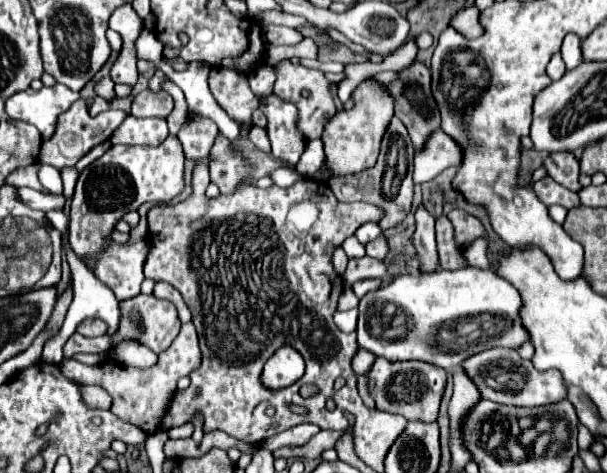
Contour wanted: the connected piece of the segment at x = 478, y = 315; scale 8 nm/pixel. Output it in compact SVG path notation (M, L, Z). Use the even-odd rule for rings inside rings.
M458 268L458 270L438 270L438 272L430 272L430 274L420 274L420 276L398 276L394 278L388 286L378 288L374 292L368 292L364 298L360 298L358 304L358 344L360 348L366 348L368 352L382 356L390 362L398 362L398 360L422 360L434 366L440 366L444 370L456 368L460 366L466 358L470 358L476 352L494 348L494 346L508 346L508 348L518 348L522 342L528 342L528 334L522 328L518 310L520 310L522 302L520 302L520 294L518 290L502 280L500 276L496 276L492 270L478 270L478 268ZM406 316L420 316L420 320L408 320L410 324L404 324ZM456 322L466 322L468 324L468 336L460 336L456 330L456 338L452 342L452 348L438 348L436 346L436 334L438 330L448 324L452 328L452 324Z

